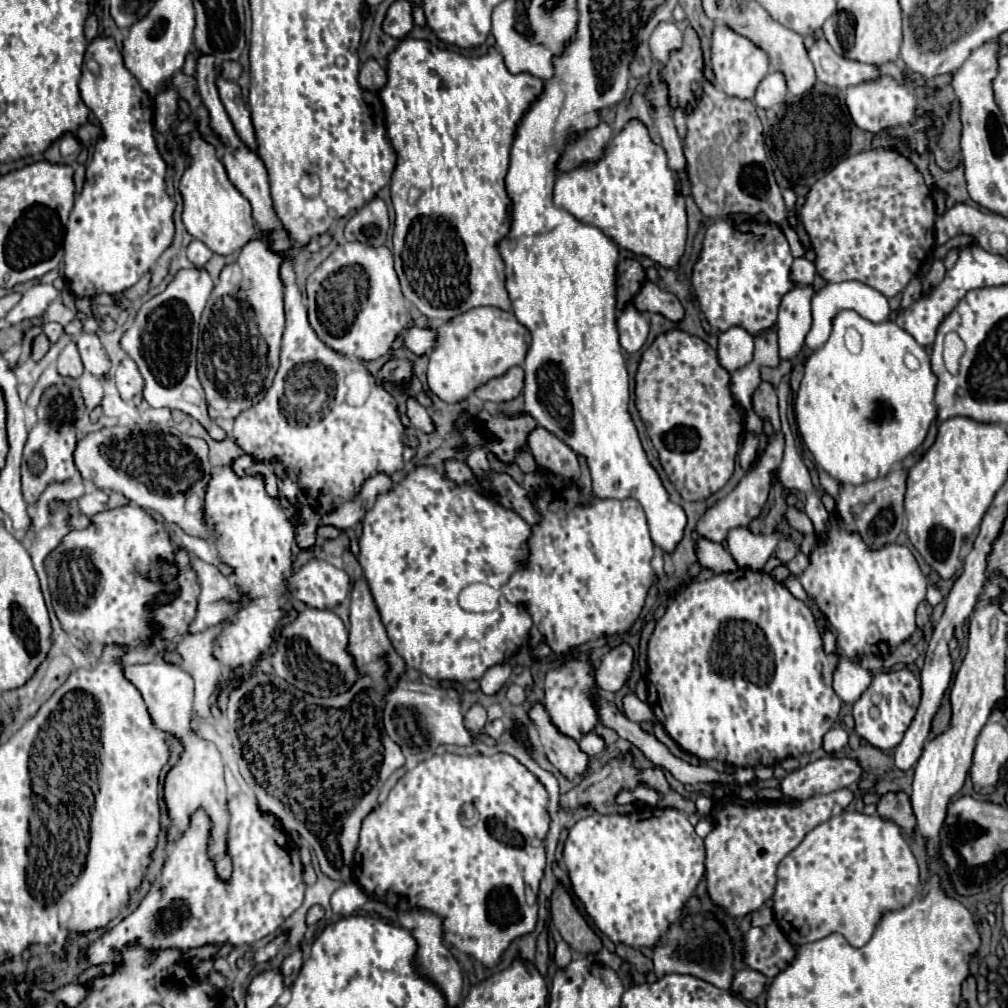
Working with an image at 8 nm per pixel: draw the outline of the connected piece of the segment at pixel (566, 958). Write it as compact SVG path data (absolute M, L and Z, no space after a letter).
M559 940L557 948L555 948L555 964L557 964L557 968L563 970L565 966L569 966L571 960L573 960L571 958L571 948L563 940Z

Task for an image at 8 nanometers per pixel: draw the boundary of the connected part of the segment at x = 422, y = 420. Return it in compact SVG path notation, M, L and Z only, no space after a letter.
M413 396L407 398L407 416L409 416L411 424L417 426L419 430L423 430L423 432L433 432L433 422L431 422L427 410L425 410Z

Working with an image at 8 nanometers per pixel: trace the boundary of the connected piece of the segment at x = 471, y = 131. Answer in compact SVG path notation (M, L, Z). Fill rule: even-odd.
M415 38L399 42L389 56L387 74L389 82L379 96L387 114L387 134L397 152L397 168L391 182L391 200L395 208L393 256L403 296L429 320L443 322L477 306L511 310L511 300L505 290L505 264L497 250L501 238L511 230L507 212L511 202L505 190L505 176L515 132L525 112L543 94L543 80L531 74L511 74L495 48L485 56L465 58ZM413 186L423 194L417 204L411 206L407 194Z

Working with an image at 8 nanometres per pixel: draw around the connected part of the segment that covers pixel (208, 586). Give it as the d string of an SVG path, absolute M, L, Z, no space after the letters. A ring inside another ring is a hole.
M189 554L189 564L191 570L197 574L201 594L197 602L195 620L191 622L187 632L197 634L205 632L209 626L219 624L233 612L237 612L237 592L231 588L229 578L225 578L217 566L203 562L195 554Z

